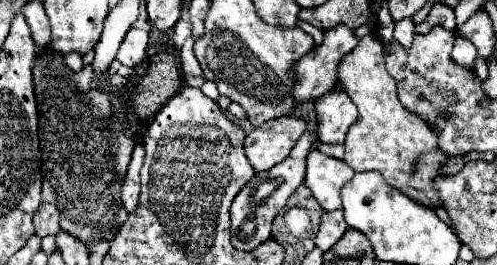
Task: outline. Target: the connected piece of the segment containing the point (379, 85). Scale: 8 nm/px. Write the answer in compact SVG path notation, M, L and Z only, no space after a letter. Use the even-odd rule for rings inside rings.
M373 33L365 35L357 47L341 59L337 75L339 85L359 111L359 119L349 127L345 137L345 163L355 171L379 171L391 187L403 191L425 207L441 203L431 181L437 167L447 157L437 149L437 135L427 127L427 123L401 105L395 79L385 69L383 43L379 37Z

